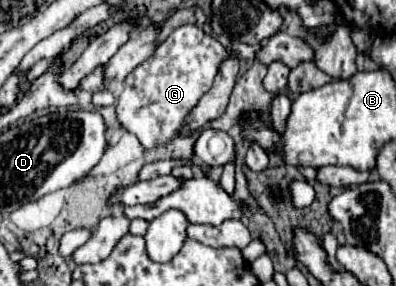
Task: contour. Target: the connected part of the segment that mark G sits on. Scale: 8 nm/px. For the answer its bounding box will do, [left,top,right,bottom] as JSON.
[117,24,227,148]

